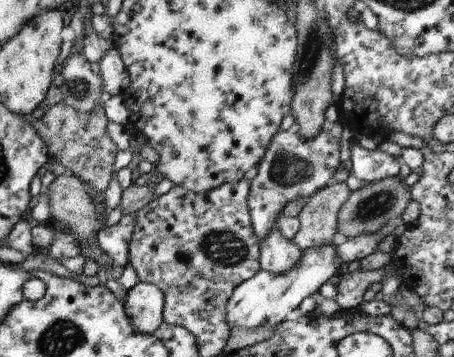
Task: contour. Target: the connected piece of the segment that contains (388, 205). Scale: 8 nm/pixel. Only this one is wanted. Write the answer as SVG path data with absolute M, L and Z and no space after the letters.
M399 176L381 179L373 184L351 191L347 202L338 214L339 240L352 239L360 234L377 232L389 221L399 219L405 207L411 202L411 192L403 185Z

